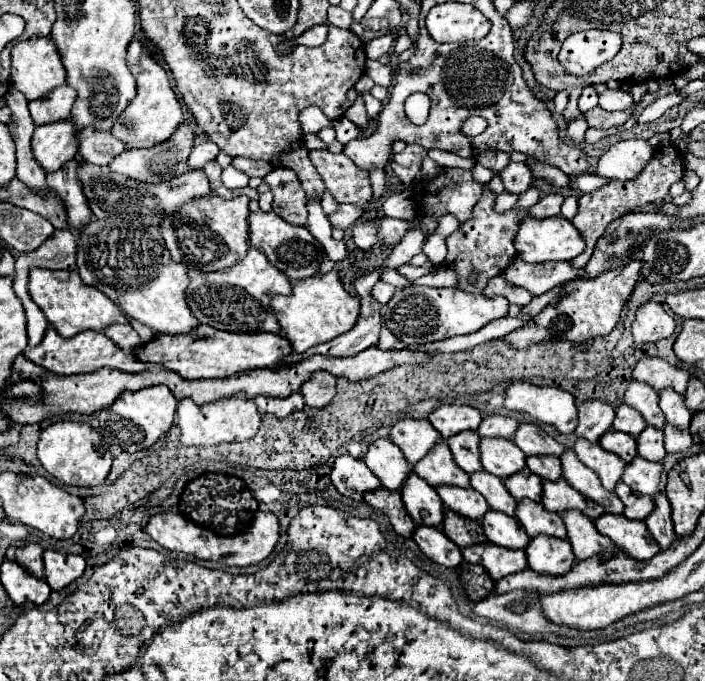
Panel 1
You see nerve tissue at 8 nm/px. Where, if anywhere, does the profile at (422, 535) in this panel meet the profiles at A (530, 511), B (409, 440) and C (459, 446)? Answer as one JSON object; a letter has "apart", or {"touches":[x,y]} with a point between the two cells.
{"A":"apart","B":"apart","C":"apart"}

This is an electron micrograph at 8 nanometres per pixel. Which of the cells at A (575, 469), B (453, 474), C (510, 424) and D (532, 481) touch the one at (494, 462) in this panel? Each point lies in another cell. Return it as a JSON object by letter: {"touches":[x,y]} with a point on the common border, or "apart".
{"A":"apart","B":"apart","C":{"touches":[496,437]},"D":{"touches":[515,473]}}

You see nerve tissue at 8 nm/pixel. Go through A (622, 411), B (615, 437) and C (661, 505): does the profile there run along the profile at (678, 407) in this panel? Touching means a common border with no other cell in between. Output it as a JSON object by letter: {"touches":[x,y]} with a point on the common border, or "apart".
{"A":"apart","B":"apart","C":"apart"}

